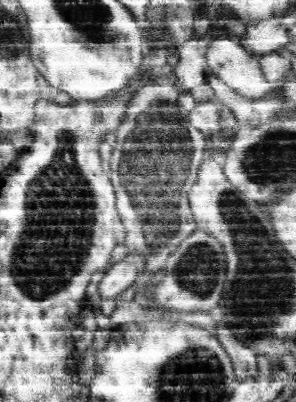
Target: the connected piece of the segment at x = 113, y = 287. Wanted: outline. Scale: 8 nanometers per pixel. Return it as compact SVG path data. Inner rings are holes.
M131 253L118 264L111 266L98 285L99 297L102 301L113 299L123 293L127 287L131 287L135 278L143 273L144 261L147 255L142 253Z

